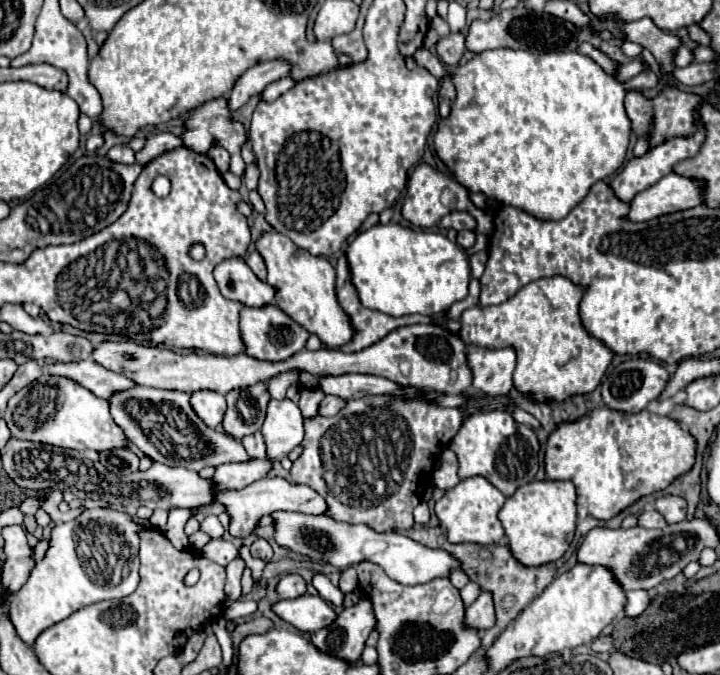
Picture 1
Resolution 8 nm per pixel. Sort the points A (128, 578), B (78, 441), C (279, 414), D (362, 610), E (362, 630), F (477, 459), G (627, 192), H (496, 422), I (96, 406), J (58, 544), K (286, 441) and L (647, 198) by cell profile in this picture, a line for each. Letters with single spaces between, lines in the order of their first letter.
A J
B I
C K
D E
F H
G
L

